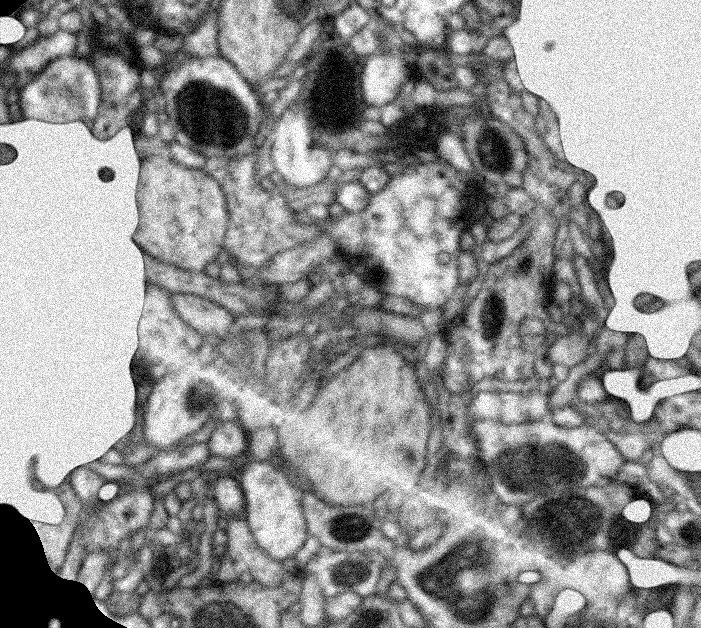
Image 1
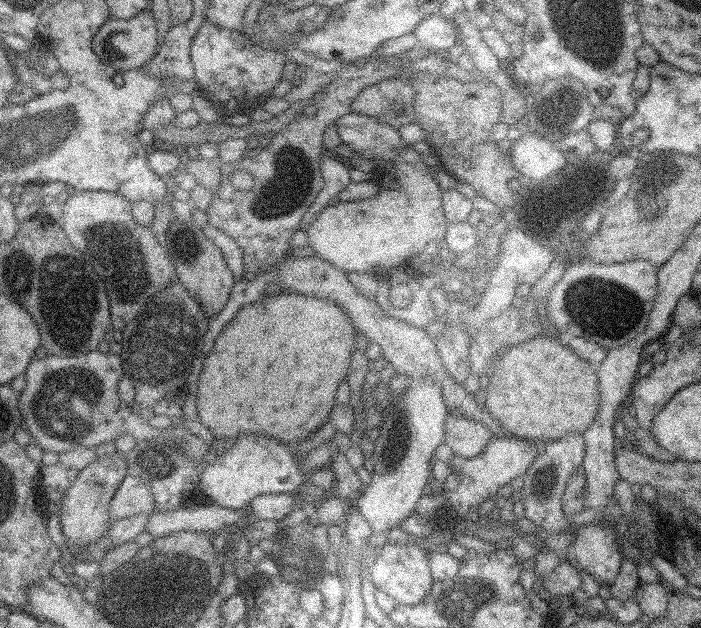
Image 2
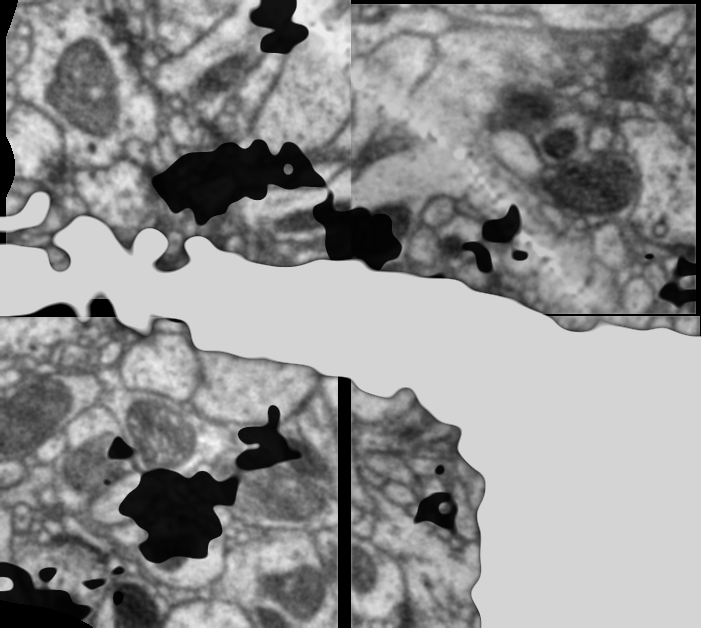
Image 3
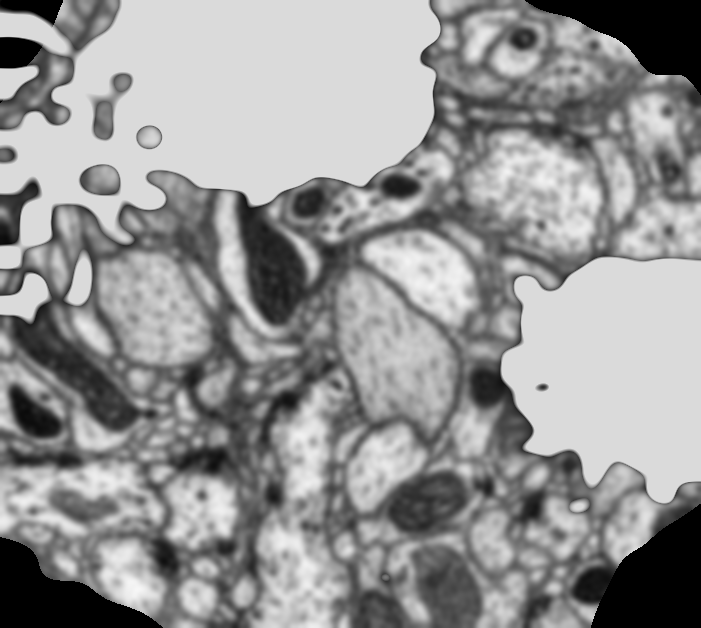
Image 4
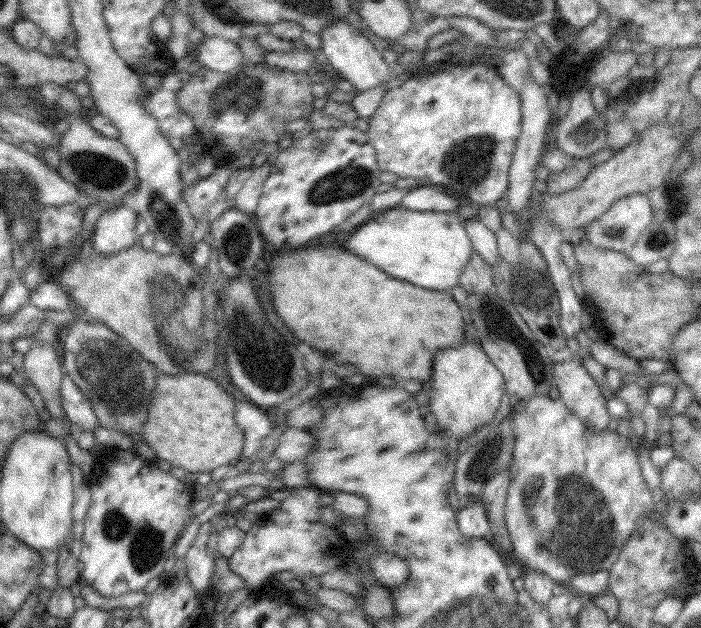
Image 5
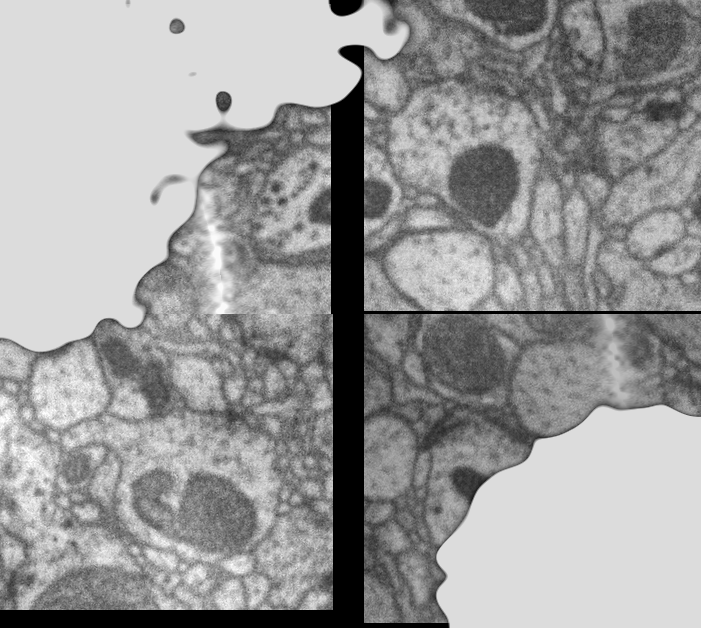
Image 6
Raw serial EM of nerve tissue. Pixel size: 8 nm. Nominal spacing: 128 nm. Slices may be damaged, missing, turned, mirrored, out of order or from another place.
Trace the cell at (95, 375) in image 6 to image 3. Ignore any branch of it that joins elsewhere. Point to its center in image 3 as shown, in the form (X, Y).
(163, 363)

